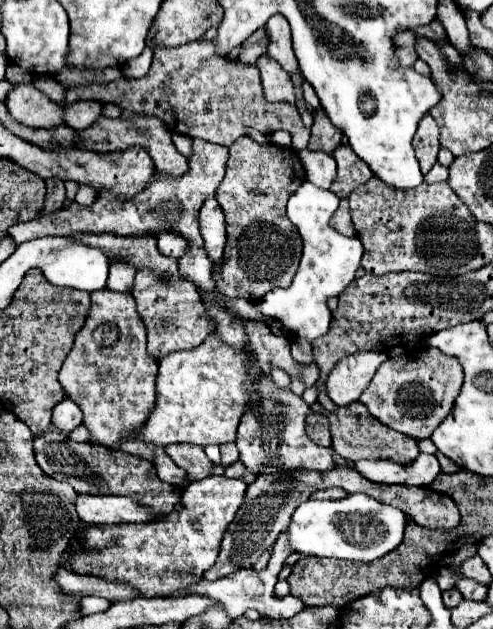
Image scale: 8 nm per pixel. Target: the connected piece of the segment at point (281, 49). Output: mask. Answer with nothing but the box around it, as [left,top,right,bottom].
[266,16,298,72]

